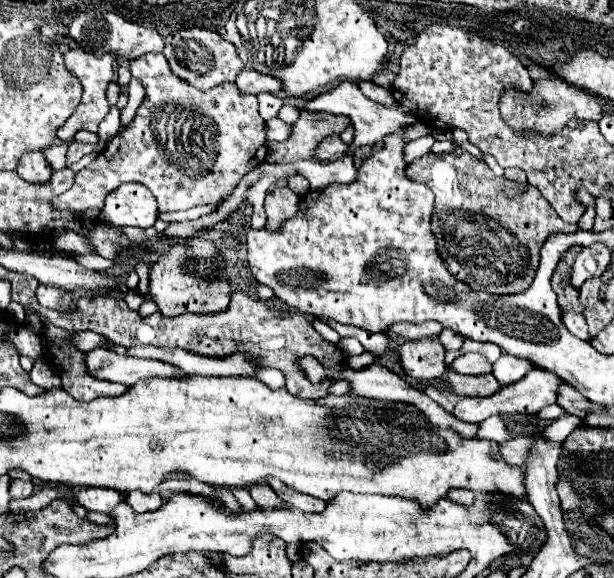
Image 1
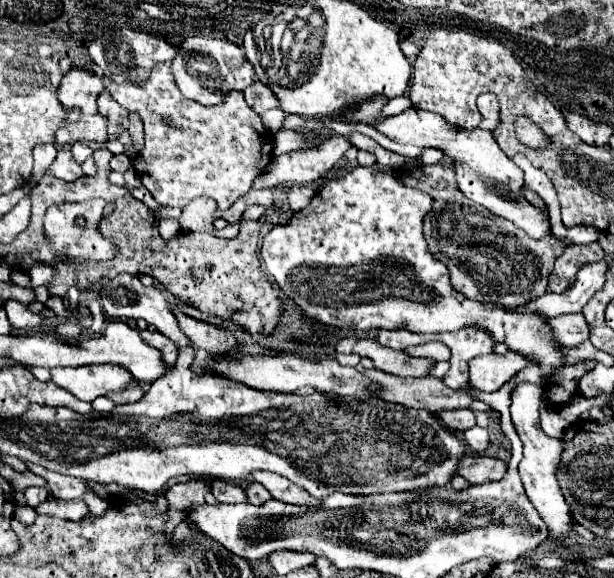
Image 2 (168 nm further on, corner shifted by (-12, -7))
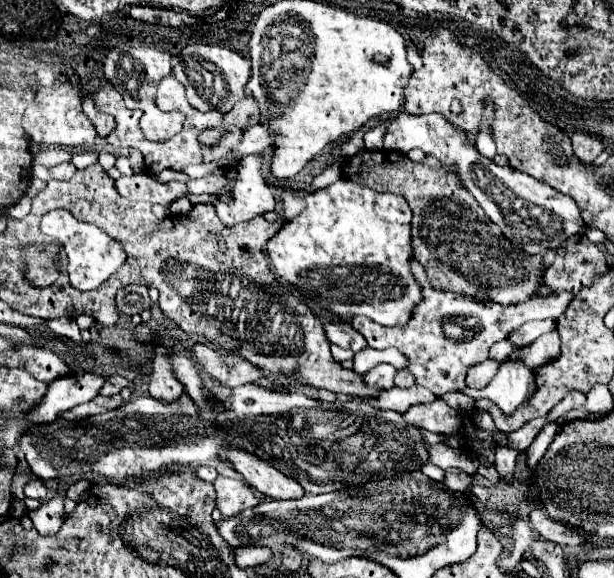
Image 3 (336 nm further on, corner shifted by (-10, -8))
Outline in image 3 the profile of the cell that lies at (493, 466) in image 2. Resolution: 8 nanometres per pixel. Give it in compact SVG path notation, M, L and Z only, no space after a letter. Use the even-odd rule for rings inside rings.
M448 469L442 483L450 491L466 491L470 487L470 475L466 475L460 469Z

